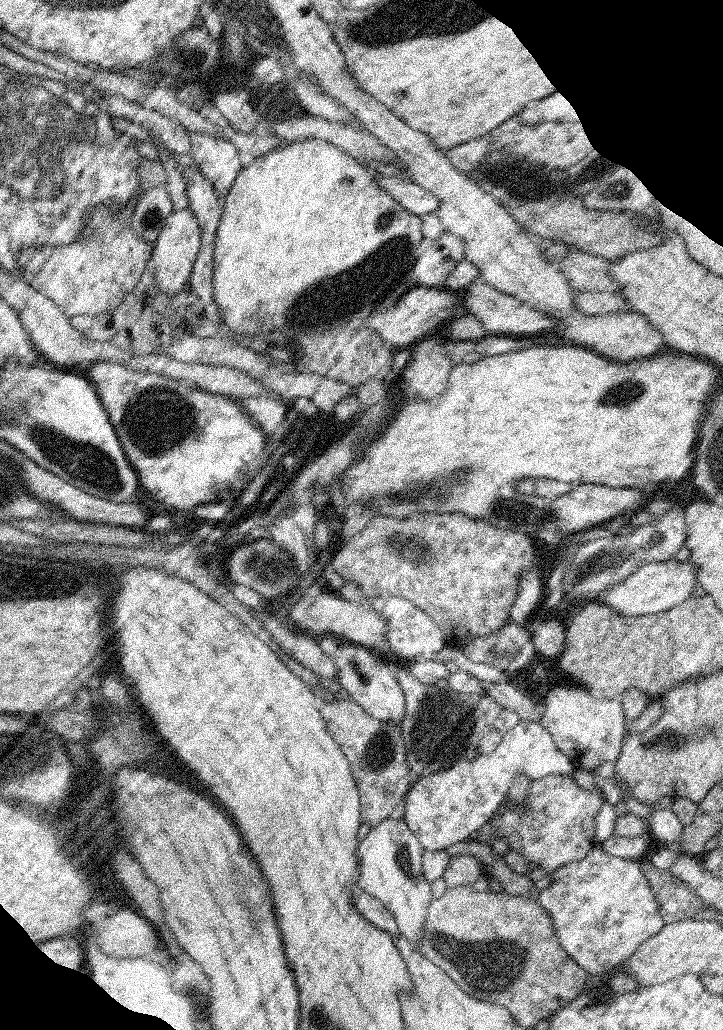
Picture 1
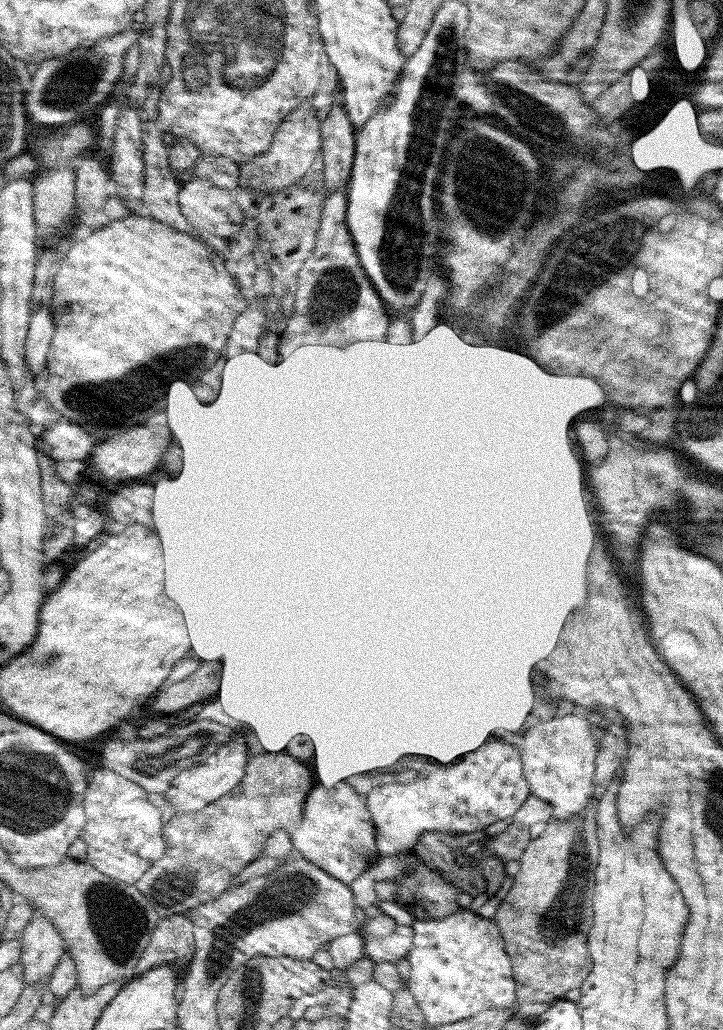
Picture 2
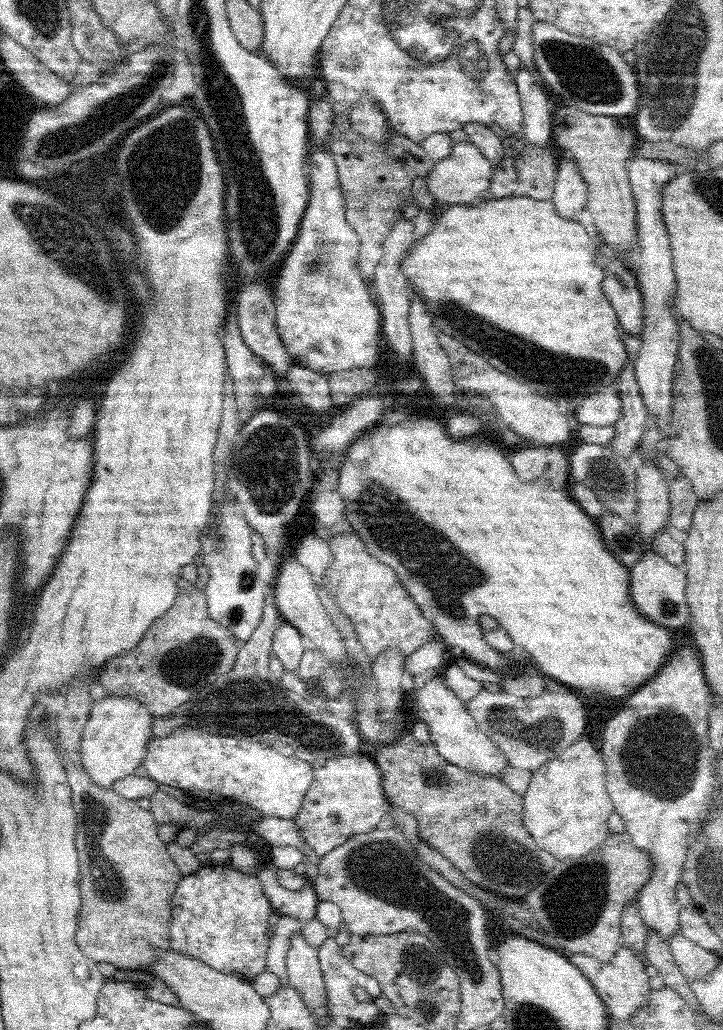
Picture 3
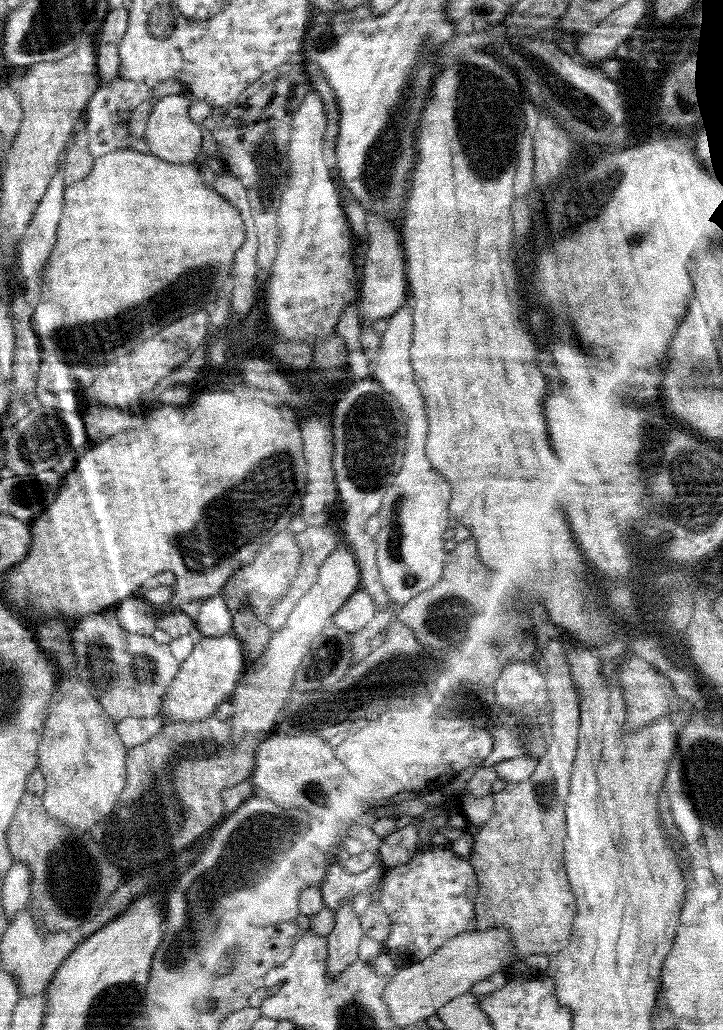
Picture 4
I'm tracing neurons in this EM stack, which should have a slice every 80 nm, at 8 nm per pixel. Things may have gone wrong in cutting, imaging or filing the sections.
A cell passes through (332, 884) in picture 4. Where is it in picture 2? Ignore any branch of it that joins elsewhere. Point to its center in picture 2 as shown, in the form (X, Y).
(388, 949)

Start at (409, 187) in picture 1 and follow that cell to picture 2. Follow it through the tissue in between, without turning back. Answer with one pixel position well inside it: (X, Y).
(40, 329)

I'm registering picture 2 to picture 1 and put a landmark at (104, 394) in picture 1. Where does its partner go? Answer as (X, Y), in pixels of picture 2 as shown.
(342, 236)

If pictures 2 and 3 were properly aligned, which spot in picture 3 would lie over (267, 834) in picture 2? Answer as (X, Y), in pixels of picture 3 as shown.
(410, 813)

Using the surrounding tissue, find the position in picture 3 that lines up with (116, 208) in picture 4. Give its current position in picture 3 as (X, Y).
(527, 248)

